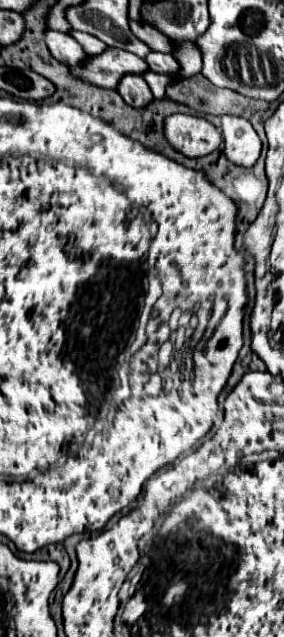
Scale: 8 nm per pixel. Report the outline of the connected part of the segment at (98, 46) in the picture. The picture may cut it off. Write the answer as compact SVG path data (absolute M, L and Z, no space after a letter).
M73 31L71 35L77 37L77 41L85 47L85 51L87 51L89 55L99 55L99 53L103 53L103 51L107 49L107 45L105 45L101 39L93 37L93 35L87 35L87 33L81 33L81 31Z

